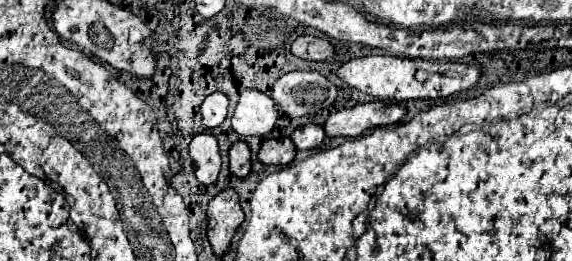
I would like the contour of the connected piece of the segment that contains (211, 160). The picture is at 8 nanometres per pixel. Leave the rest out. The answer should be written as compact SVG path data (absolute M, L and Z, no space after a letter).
M200 133L192 139L190 157L194 161L198 181L202 185L216 183L222 161L220 161L220 151L218 151L218 139L212 133Z

